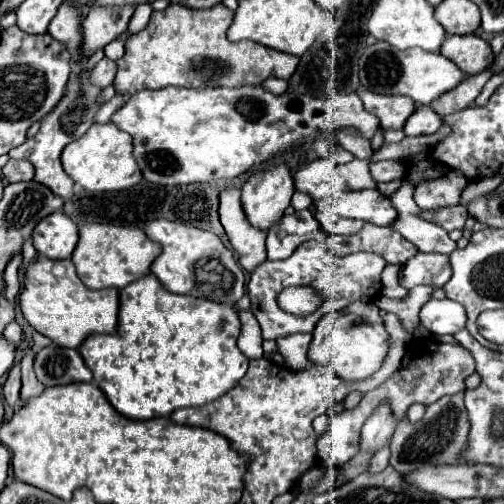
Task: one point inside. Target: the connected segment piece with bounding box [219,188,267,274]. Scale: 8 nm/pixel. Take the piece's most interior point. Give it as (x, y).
(249, 243)

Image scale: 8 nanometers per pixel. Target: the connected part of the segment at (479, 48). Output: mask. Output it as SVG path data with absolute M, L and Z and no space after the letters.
M475 34L447 36L445 42L441 44L439 52L443 56L447 56L449 60L453 60L465 74L483 72L493 62L491 46Z

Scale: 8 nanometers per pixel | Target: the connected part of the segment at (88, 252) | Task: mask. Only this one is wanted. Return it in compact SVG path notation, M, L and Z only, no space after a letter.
M84 224L78 228L78 242L73 252L73 264L77 276L87 288L123 288L133 280L149 274L153 260L159 256L161 246L145 236L139 228L116 224Z

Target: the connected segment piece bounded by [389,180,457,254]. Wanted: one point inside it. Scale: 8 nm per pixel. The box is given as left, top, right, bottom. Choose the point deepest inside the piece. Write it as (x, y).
(428, 237)

